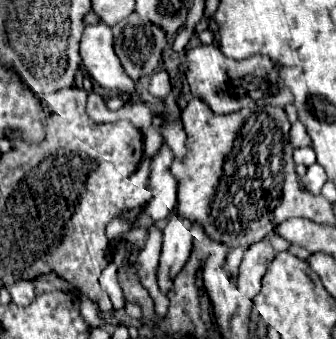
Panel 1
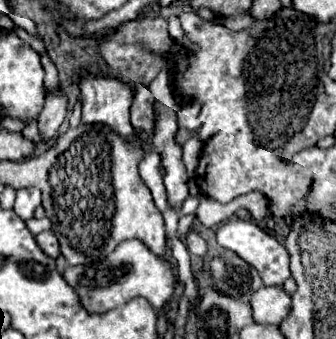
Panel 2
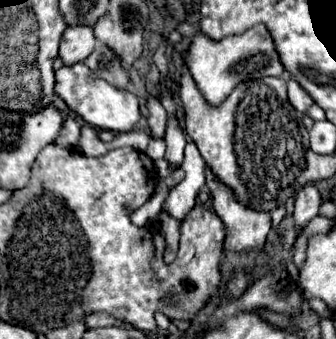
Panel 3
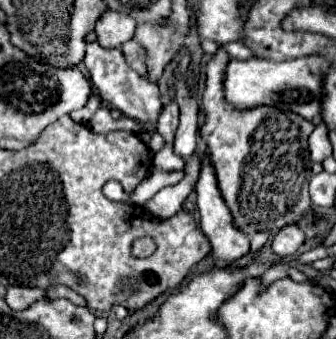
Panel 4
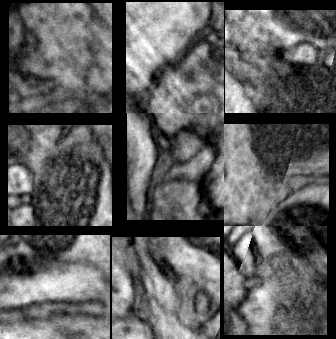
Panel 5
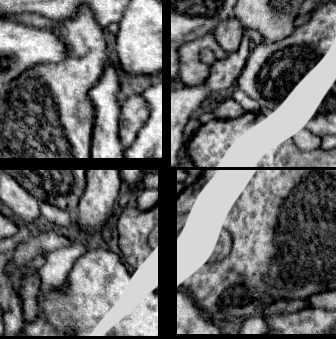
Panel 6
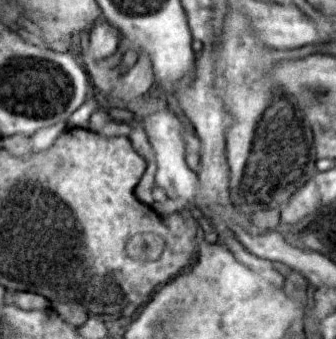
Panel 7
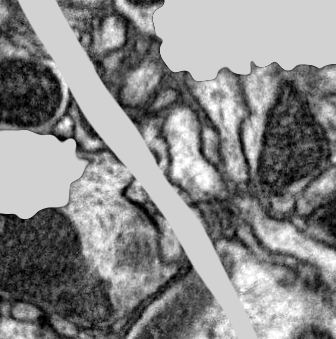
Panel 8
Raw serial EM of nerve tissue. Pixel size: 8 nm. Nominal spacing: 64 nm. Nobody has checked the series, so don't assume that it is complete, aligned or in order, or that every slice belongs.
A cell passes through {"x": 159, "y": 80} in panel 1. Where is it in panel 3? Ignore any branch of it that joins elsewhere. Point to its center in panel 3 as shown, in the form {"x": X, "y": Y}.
{"x": 157, "y": 124}

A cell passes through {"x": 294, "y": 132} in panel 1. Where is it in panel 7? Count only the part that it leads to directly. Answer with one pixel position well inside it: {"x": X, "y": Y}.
{"x": 335, "y": 143}

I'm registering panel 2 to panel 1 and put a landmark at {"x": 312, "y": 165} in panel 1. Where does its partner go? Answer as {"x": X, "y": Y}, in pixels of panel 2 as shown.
{"x": 30, "y": 217}

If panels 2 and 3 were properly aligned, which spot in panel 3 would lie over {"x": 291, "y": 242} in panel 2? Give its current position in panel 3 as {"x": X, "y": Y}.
{"x": 51, "y": 100}

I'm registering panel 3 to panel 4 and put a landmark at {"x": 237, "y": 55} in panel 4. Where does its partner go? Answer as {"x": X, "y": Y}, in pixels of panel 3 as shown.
{"x": 204, "y": 37}

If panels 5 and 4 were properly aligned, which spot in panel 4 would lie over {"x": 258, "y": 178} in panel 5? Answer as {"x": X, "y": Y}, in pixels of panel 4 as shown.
{"x": 65, "y": 176}

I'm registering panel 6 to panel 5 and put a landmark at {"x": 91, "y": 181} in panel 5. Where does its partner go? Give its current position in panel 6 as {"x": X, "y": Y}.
{"x": 64, "y": 175}

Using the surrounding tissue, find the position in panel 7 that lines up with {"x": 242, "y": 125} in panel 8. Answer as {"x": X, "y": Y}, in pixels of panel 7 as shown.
{"x": 229, "y": 134}

